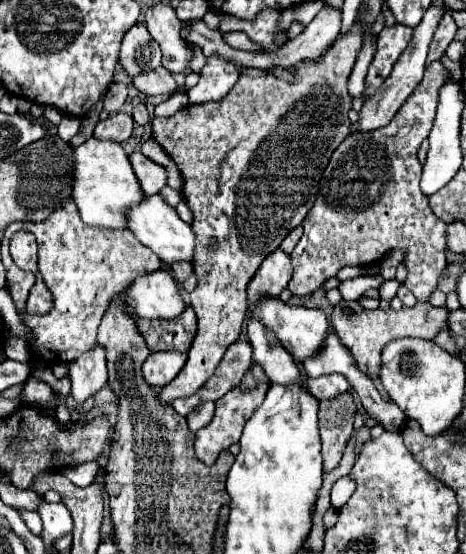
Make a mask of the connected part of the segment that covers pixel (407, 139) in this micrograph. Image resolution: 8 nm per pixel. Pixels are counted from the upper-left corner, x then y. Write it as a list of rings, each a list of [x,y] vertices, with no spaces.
[[[431,62],[425,68],[425,76],[419,86],[411,92],[405,100],[401,110],[395,118],[377,130],[371,132],[351,132],[333,152],[319,186],[317,200],[309,214],[303,220],[303,236],[297,242],[295,250],[291,252],[293,262],[293,278],[289,282],[289,290],[295,296],[311,294],[321,288],[323,280],[333,278],[343,266],[371,266],[379,262],[393,250],[405,252],[405,264],[409,276],[405,284],[415,294],[417,302],[429,302],[431,294],[439,286],[439,278],[443,268],[447,266],[447,224],[437,218],[429,206],[429,196],[421,194],[419,178],[421,178],[421,164],[417,160],[417,148],[427,138],[435,110],[437,110],[437,90],[445,80],[443,64]]]

